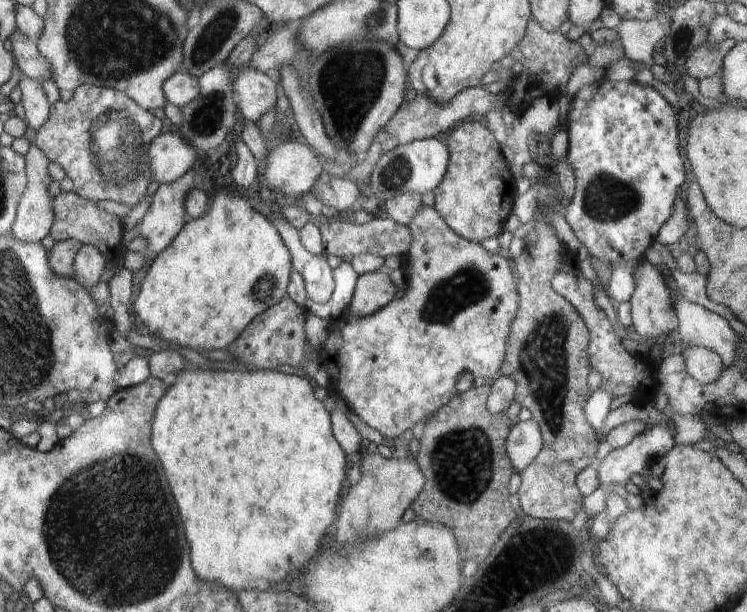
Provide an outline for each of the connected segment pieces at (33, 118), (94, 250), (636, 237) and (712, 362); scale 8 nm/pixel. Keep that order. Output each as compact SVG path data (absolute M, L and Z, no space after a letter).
M22 76L17 86L22 90L21 104L26 111L25 122L32 130L38 131L48 121L51 112L43 84Z
M84 243L81 250L77 253L76 263L73 265L73 268L76 270L74 273L75 280L80 281L84 285L88 285L89 287L98 285L100 278L102 278L102 274L104 274L106 262L107 260L104 260L104 255L96 245L86 245Z
M603 77L592 85L584 86L575 95L568 110L566 132L569 150L565 158L576 177L576 192L564 217L590 255L613 264L612 279L605 289L614 305L630 301L635 290L634 270L657 238L662 224L672 217L674 204L679 198L678 190L686 180L679 152L678 115L668 100L654 88L638 84L635 80Z
M692 346L682 354L686 374L696 384L706 385L714 383L725 368L718 354L703 347Z

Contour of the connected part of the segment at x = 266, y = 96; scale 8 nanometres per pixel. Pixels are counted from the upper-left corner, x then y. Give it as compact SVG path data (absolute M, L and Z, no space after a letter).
M249 64L233 78L233 100L239 118L257 124L262 115L277 104L274 78Z

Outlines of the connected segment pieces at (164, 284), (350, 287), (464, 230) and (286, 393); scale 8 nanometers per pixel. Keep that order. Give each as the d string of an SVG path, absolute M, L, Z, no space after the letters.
M217 187L217 189L216 196L213 197L212 195L210 198L208 212L198 219L188 220L174 241L148 264L143 273L143 282L140 285L140 290L138 290L138 296L133 300L133 310L144 325L148 327L150 333L155 333L169 342L194 349L200 354L204 354L204 350L224 349L226 346L230 346L256 316L262 314L270 306L277 304L281 299L286 298L289 277L294 272L289 249L269 218L253 208L249 200L244 200L245 198L236 196L236 194L230 194L225 188Z
M343 261L332 270L332 275L335 286L330 301L320 304L307 298L304 308L307 315L314 314L328 323L332 323L333 318L338 319L340 314L348 309L359 278L351 264Z
M466 119L454 127L448 138L447 148L450 152L449 166L444 179L434 190L436 195L434 209L446 225L465 240L482 244L486 239L498 237L513 208L513 201L516 198L514 194L516 178L510 173L493 133L478 120Z
M198 368L196 370L183 370L180 373L176 374L176 380L174 380L174 384L167 388L163 396L160 398L158 405L154 410L154 417L152 418L152 448L154 448L154 452L156 452L156 456L160 458L160 462L162 462L162 468L164 468L164 472L166 472L166 478L168 478L168 484L170 484L170 488L172 488L172 492L174 492L174 498L176 498L176 504L178 504L178 508L180 508L180 516L182 516L182 522L184 522L184 528L186 528L186 536L188 536L188 542L190 542L190 554L192 554L192 568L196 570L196 574L200 576L200 578L208 578L208 580L218 580L218 582L222 582L226 588L232 588L232 590L244 591L245 589L257 589L260 591L270 590L275 584L289 581L291 578L288 576L292 576L292 578L297 577L299 572L304 570L305 566L318 554L319 551L325 546L326 542L330 539L330 534L333 532L334 523L336 518L336 510L338 500L342 498L342 494L344 494L344 490L347 487L346 482L346 456L342 451L340 444L334 439L334 436L331 432L331 417L329 416L329 412L327 411L326 406L323 402L318 400L315 394L315 386L314 384L307 380L306 378L301 378L300 376L286 375L279 371L266 371L266 370L258 370L258 371L250 371L250 372L240 372L240 370L228 370L228 378L224 376L224 372L222 370L210 370L210 368L204 368L204 370Z

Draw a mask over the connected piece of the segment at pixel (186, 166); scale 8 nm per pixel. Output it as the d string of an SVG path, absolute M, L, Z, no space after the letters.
M158 134L151 141L150 176L152 182L172 184L193 170L200 152L181 134Z

